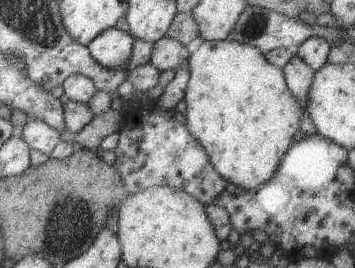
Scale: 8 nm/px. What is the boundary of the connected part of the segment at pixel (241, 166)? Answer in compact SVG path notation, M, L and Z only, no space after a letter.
M203 40L188 56L187 63L189 81L183 98L186 126L191 137L205 150L212 168L227 182L246 190L270 180L293 141L303 112L297 98L287 89L283 72L269 64L257 48L231 40Z

